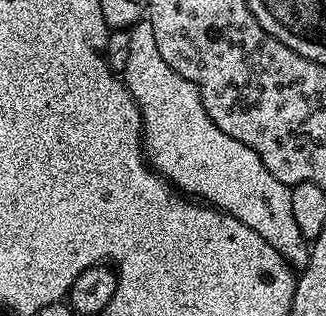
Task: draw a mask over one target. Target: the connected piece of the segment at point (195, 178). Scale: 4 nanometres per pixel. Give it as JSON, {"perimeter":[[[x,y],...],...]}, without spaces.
{"perimeter":[[[143,17],[139,19],[133,27],[129,28],[129,32],[130,56],[128,57],[128,65],[124,72],[124,82],[126,88],[132,93],[132,97],[136,101],[136,105],[142,114],[140,120],[142,124],[142,146],[146,152],[147,164],[153,167],[167,183],[173,185],[177,190],[185,193],[187,196],[197,197],[207,204],[226,211],[232,217],[244,221],[244,225],[248,225],[248,229],[256,229],[256,233],[260,233],[260,237],[264,237],[264,241],[268,241],[268,245],[272,245],[272,249],[276,249],[276,253],[280,253],[280,257],[284,257],[291,268],[301,269],[306,267],[308,265],[308,257],[310,256],[310,243],[300,233],[300,225],[296,225],[296,216],[292,213],[290,187],[287,186],[287,184],[276,181],[276,177],[272,177],[272,173],[264,165],[264,161],[260,161],[260,157],[252,149],[248,149],[248,145],[244,145],[240,141],[236,141],[236,137],[228,137],[228,133],[216,129],[216,121],[212,121],[212,117],[208,117],[208,113],[202,104],[200,93],[194,83],[184,77],[180,77],[180,73],[176,73],[176,69],[172,69],[168,65],[168,61],[164,61],[164,57],[160,57],[160,49],[156,49],[156,37],[154,36],[154,30],[152,29],[149,18]]]}

